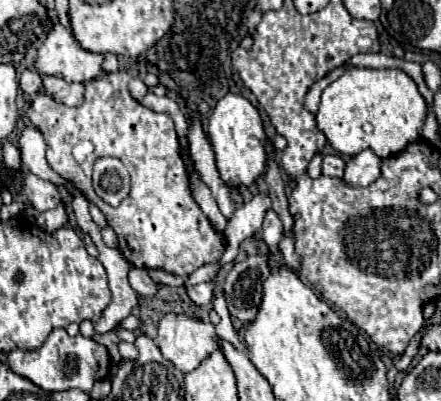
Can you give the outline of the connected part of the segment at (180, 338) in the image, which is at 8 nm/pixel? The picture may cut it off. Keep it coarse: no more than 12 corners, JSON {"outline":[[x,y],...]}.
{"outline":[[174,313],[156,343],[182,373],[218,349],[212,323]]}

